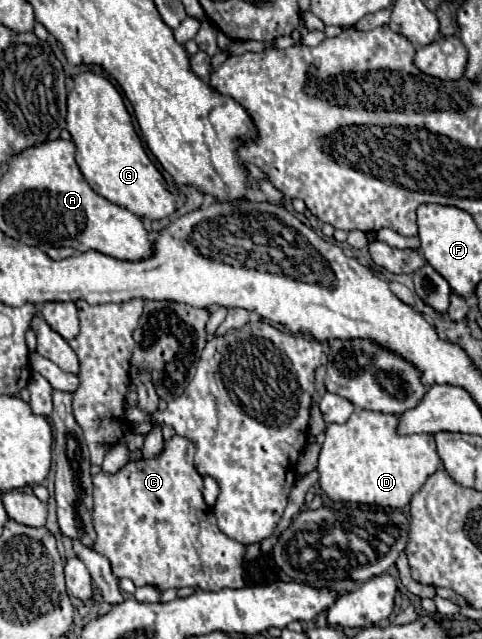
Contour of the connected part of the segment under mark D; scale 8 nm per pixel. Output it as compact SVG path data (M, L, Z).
M355 409L347 423L343 425L327 425L327 437L323 441L319 453L319 483L321 489L333 501L355 501L365 505L381 505L403 509L411 497L423 487L427 475L433 475L441 467L441 459L435 451L433 435L399 435L399 415L391 413L375 413L367 409Z

